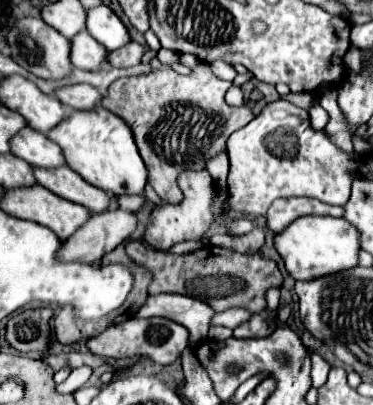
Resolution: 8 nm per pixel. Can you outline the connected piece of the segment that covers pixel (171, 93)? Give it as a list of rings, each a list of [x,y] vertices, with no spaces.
[[[198,64],[190,76],[180,76],[174,70],[162,66],[160,70],[152,70],[146,76],[130,76],[130,78],[120,78],[118,82],[114,82],[108,88],[108,96],[102,98],[102,108],[110,110],[112,114],[120,116],[134,132],[136,138],[136,146],[140,150],[140,156],[148,168],[148,182],[154,188],[154,192],[164,198],[170,204],[178,204],[180,202],[180,190],[178,190],[178,174],[184,170],[204,170],[206,162],[212,160],[214,156],[218,156],[220,152],[226,152],[226,140],[228,136],[246,126],[252,118],[252,104],[246,102],[238,108],[228,106],[224,102],[224,94],[230,88],[230,84],[224,84],[220,78],[216,78],[210,72],[208,64]]]

